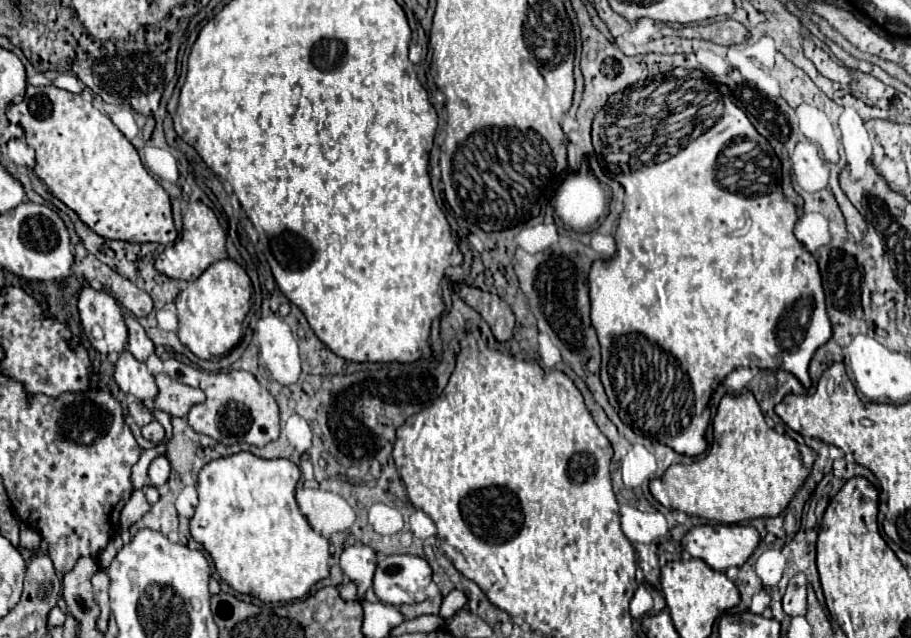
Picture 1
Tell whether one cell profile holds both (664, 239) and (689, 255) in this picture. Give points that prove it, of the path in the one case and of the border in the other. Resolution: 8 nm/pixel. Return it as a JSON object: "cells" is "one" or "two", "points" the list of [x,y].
{"cells":"one","points":[[677,246]]}

